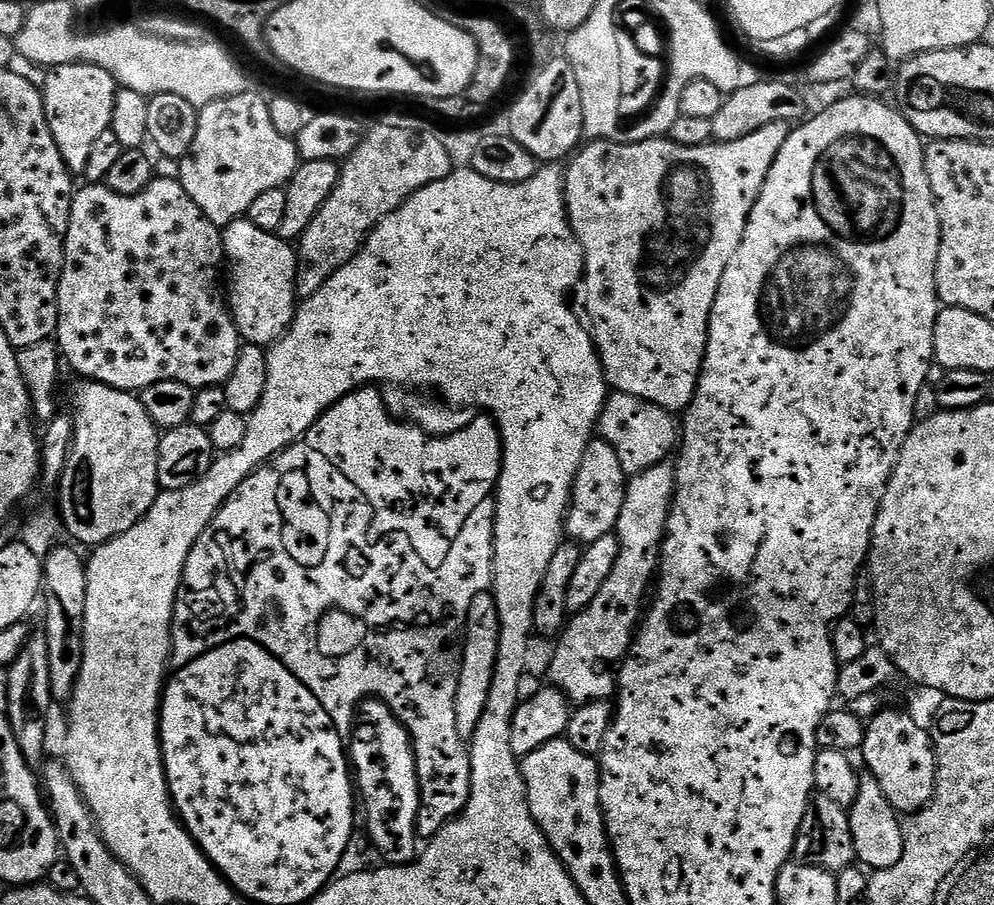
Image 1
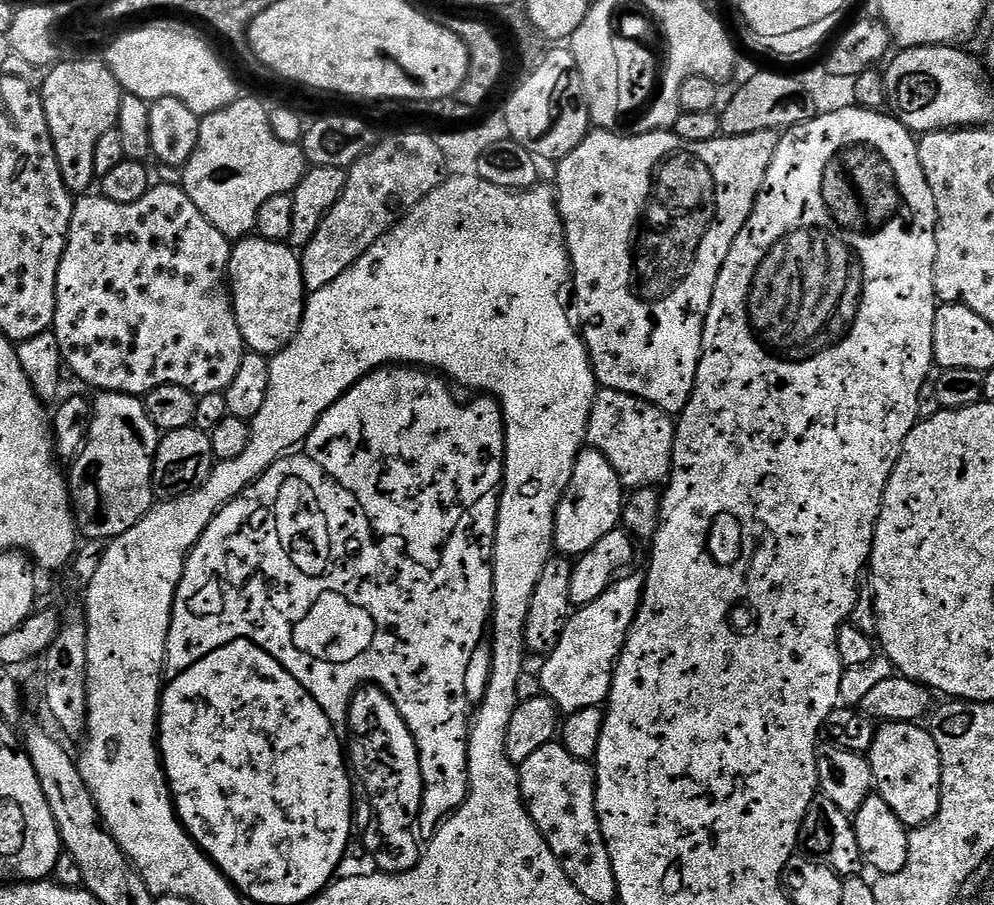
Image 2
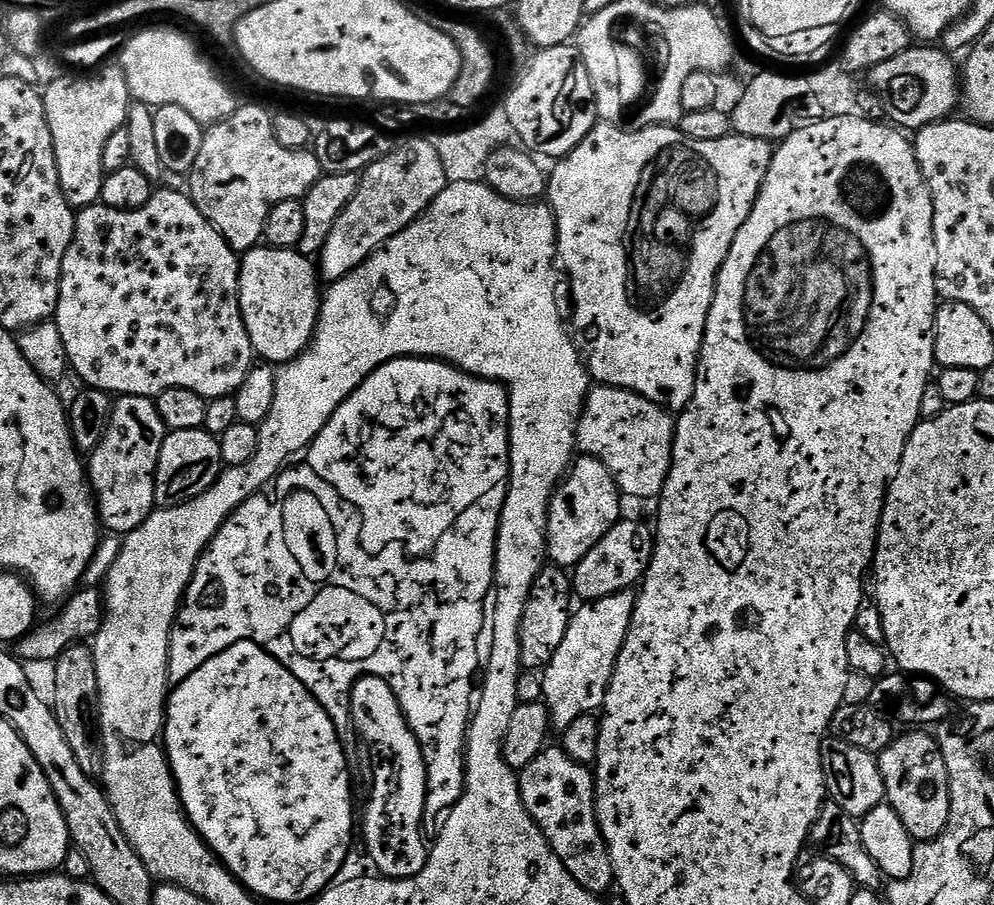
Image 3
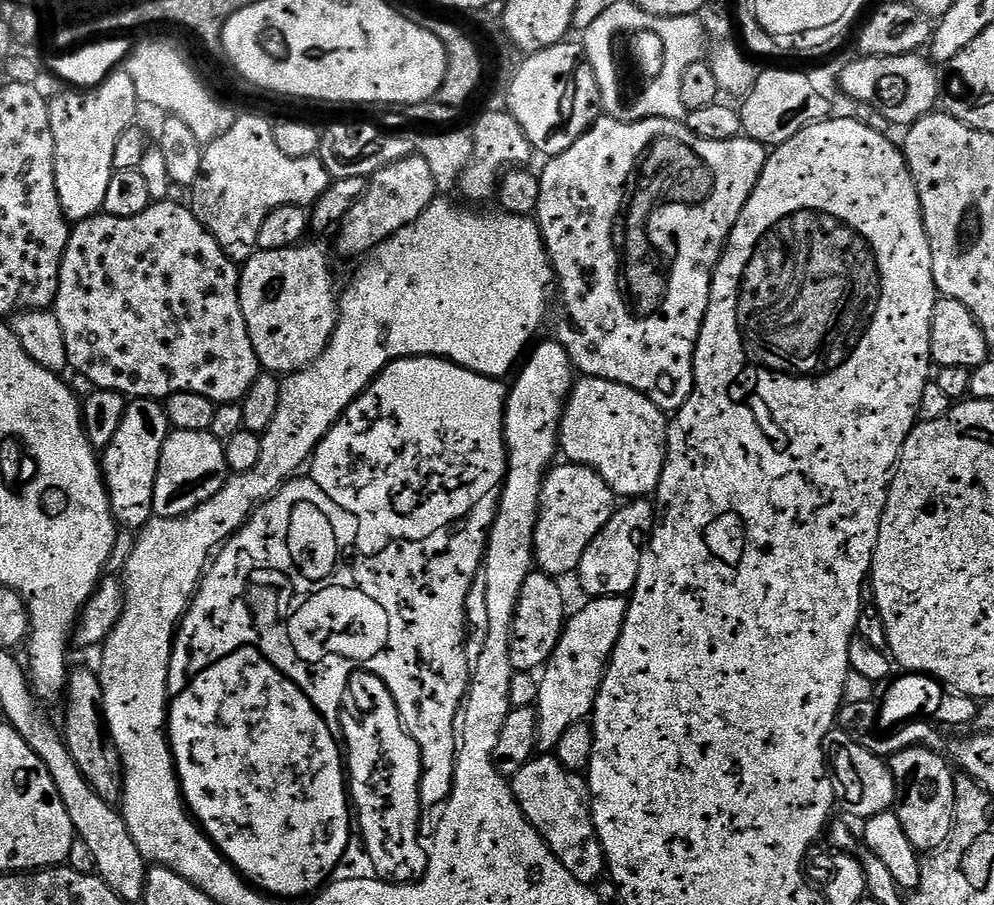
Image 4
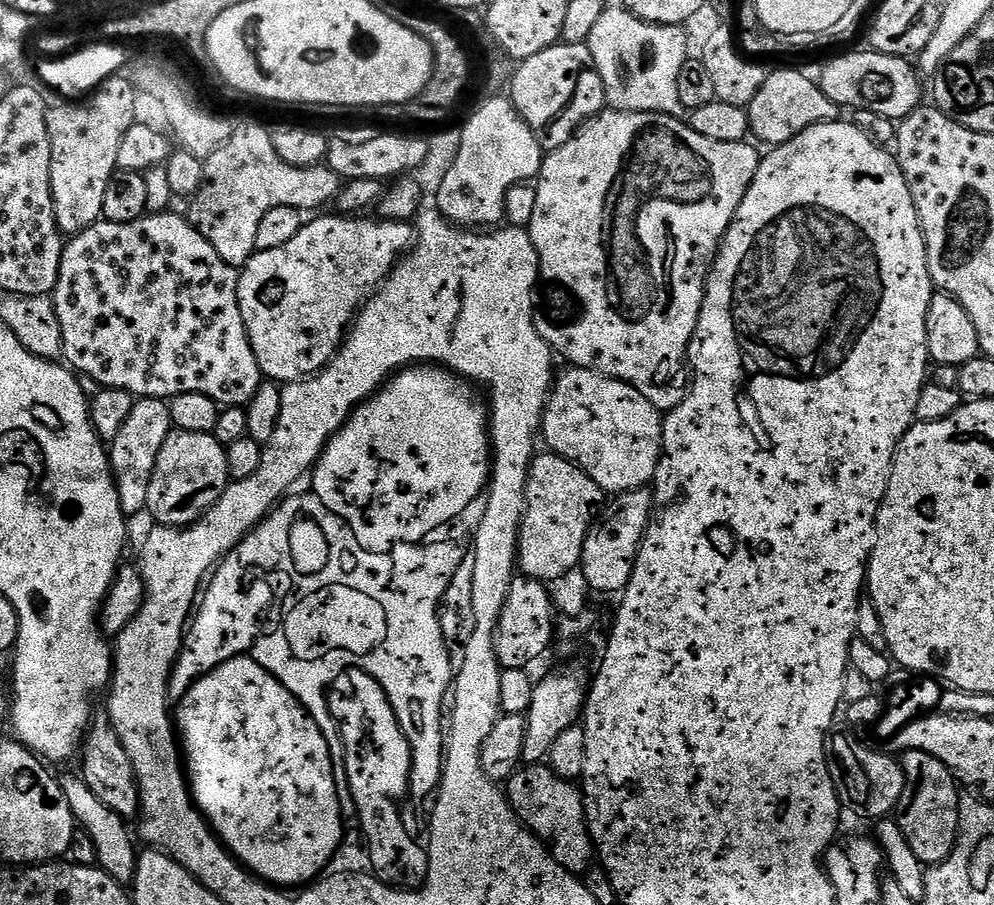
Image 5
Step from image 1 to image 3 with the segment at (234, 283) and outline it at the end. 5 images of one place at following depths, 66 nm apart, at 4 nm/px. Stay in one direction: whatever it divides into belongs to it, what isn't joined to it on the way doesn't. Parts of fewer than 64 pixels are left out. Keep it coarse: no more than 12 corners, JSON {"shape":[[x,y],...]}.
{"shape":[[295,248],[243,253],[252,351],[283,366],[320,317],[317,265]]}

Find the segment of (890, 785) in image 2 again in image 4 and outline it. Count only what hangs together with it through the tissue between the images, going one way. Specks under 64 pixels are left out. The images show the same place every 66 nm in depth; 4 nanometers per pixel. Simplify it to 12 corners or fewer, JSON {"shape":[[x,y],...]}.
{"shape":[[939,751],[890,757],[894,811],[921,854],[954,835],[958,785]]}

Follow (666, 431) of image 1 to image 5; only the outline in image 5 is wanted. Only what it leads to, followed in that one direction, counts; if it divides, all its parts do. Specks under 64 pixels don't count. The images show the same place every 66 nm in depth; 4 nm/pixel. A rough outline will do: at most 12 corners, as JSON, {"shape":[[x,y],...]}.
{"shape":[[555,377],[542,440],[606,494],[656,479],[664,421],[634,386]]}

